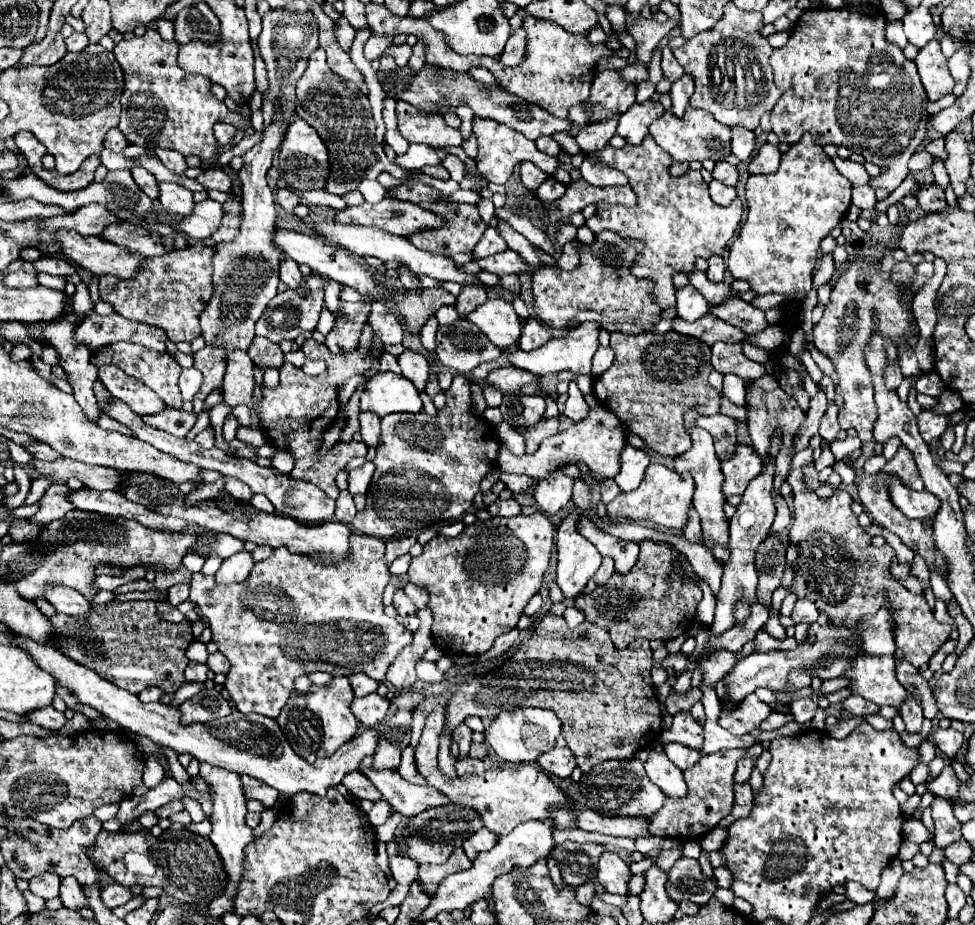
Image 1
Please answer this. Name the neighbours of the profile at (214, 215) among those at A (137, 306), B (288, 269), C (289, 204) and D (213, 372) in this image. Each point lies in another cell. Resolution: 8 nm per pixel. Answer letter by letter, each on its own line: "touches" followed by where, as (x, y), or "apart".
A: touches (199, 240)
B: apart
C: apart
D: apart

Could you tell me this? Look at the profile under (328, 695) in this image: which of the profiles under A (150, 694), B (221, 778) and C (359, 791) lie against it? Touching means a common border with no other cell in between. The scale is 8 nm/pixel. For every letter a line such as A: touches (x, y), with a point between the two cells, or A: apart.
A: apart
B: apart
C: apart

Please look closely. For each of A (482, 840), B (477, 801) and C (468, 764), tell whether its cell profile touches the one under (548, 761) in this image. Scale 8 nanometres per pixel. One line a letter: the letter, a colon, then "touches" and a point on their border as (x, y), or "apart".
A: apart
B: touches (542, 769)
C: apart

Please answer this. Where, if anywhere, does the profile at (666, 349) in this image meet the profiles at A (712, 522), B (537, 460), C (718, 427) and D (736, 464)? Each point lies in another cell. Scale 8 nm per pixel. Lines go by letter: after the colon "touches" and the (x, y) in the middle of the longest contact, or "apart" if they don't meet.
A: touches (685, 429)
B: touches (615, 415)
C: touches (711, 415)
D: apart

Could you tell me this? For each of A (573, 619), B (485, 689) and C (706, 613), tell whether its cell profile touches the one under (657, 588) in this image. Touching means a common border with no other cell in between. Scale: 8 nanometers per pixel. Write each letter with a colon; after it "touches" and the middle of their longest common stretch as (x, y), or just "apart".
A: touches (581, 611)
B: touches (611, 636)
C: touches (699, 601)

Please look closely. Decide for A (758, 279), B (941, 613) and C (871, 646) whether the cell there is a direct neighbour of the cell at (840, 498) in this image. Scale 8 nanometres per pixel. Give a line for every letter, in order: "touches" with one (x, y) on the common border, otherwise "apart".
A: apart
B: touches (939, 621)
C: touches (891, 619)

